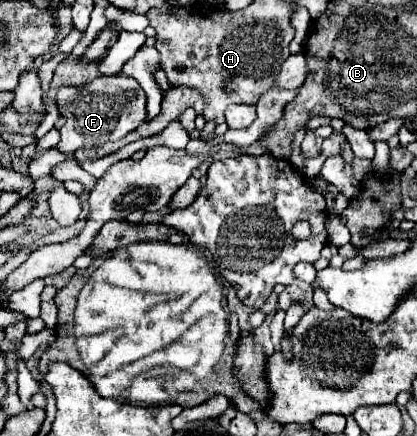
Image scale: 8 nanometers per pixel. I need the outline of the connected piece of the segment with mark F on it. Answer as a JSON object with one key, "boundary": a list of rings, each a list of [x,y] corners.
{"boundary":[[[100,76],[82,86],[62,86],[56,92],[56,106],[60,116],[66,118],[60,128],[62,140],[56,146],[60,152],[76,152],[80,146],[92,148],[120,140],[146,120],[146,94],[130,76]]]}

